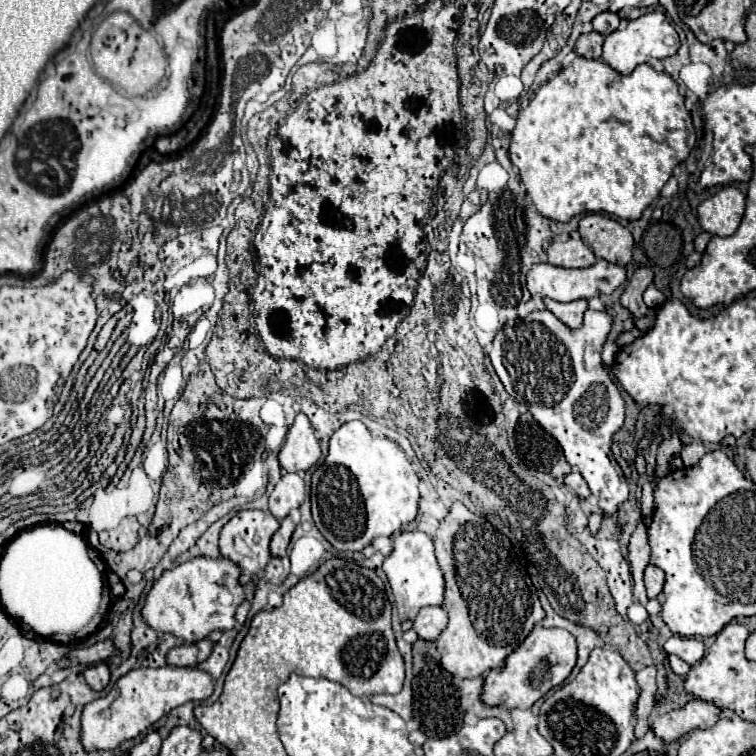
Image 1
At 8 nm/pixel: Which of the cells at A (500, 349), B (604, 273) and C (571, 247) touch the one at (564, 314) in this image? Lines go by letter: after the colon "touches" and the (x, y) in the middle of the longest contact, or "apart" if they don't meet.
A: touches (565, 323)
B: touches (563, 301)
C: apart

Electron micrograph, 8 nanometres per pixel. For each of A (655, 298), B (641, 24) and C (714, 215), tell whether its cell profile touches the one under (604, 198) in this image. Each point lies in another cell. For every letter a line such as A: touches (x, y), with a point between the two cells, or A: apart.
A: apart
B: touches (618, 71)
C: apart

